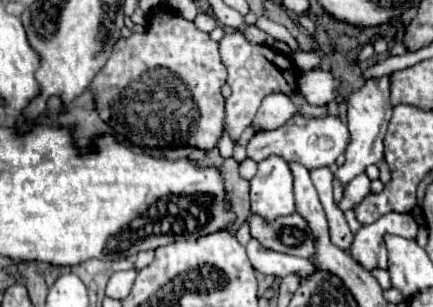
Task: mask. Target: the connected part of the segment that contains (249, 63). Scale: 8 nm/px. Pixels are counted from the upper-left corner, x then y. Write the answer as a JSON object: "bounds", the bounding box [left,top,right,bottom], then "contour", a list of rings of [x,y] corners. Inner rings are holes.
{"bounds":[219,30,327,141],"contour":[[[233,30],[227,32],[225,38],[219,42],[221,46],[221,58],[223,64],[227,66],[227,84],[231,86],[231,96],[227,98],[225,103],[226,119],[225,126],[230,137],[236,141],[240,137],[240,129],[245,129],[251,124],[261,100],[271,94],[271,92],[283,92],[287,96],[291,96],[291,100],[295,100],[295,104],[299,104],[299,116],[307,116],[307,118],[319,118],[327,114],[327,106],[313,106],[305,100],[305,96],[299,92],[299,70],[297,66],[291,66],[293,62],[287,62],[285,68],[281,68],[277,62],[277,54],[271,46],[267,44],[251,44],[245,34],[241,30]]]}

